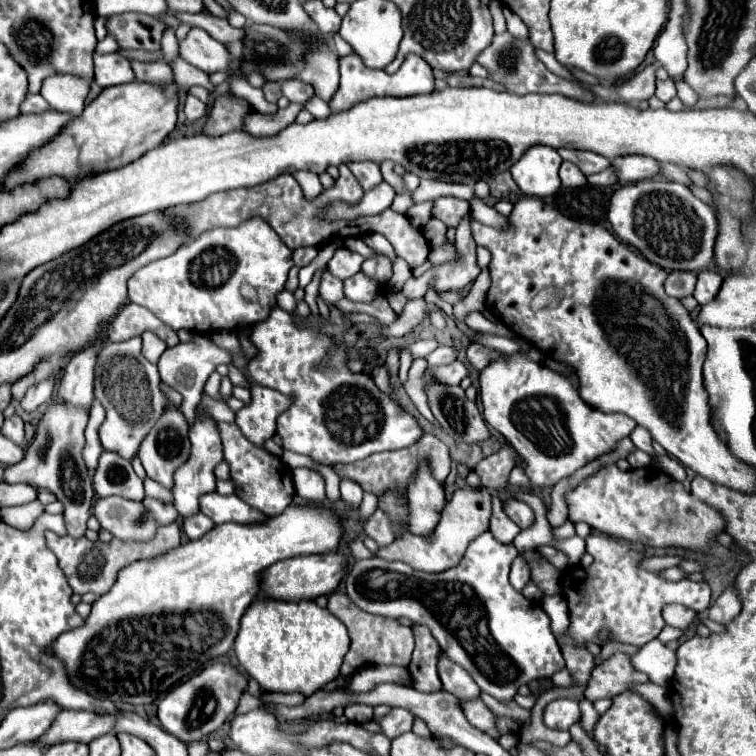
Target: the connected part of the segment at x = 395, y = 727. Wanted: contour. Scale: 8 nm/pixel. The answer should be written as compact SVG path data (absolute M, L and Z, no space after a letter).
M392 708L386 716L382 716L382 718L376 720L376 722L378 722L378 726L382 728L382 734L388 736L390 740L394 740L394 738L398 738L400 734L412 730L414 716L412 716L412 712L408 712L408 710Z

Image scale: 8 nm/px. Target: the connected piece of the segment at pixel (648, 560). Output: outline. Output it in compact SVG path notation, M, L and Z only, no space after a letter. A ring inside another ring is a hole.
M650 556L643 559L640 566L643 569L657 572L666 568L675 567L680 564L683 559L678 556Z

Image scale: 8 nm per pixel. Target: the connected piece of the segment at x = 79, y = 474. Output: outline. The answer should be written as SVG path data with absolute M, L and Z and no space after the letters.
M54 398L42 418L36 424L36 436L28 444L24 458L18 464L4 468L4 482L28 482L34 488L46 488L54 492L54 496L64 504L64 520L68 536L80 538L86 530L86 520L90 516L90 506L94 500L92 482L86 470L86 462L82 458L82 450L86 446L86 424L88 412L76 406L62 402L62 398Z

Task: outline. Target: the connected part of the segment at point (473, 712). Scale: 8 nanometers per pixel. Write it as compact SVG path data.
M478 698L478 700L470 700L470 702L460 702L466 718L470 720L470 724L474 724L478 730L490 734L492 738L498 740L498 730L494 724L494 714L490 712L490 708Z

